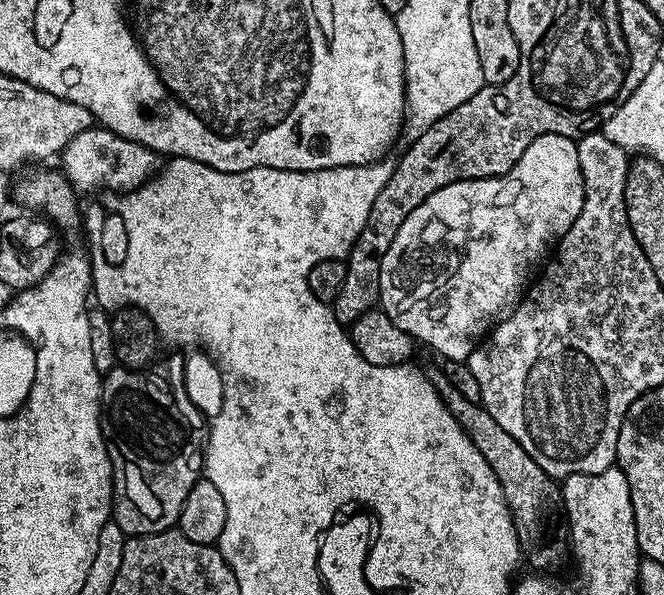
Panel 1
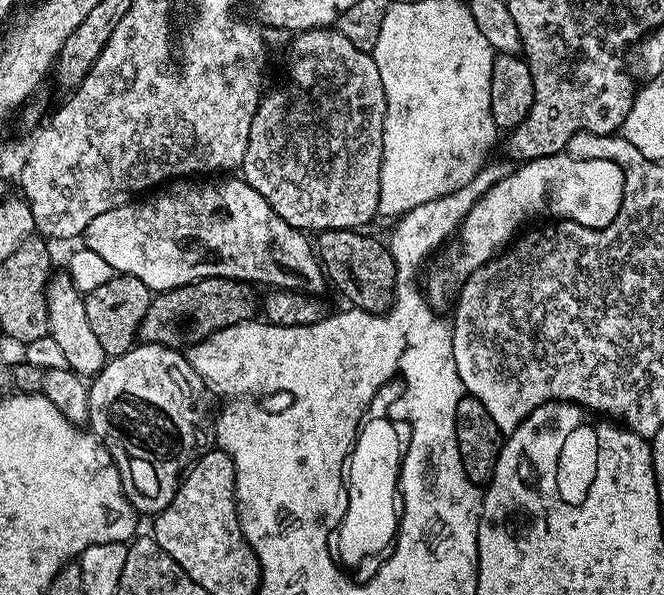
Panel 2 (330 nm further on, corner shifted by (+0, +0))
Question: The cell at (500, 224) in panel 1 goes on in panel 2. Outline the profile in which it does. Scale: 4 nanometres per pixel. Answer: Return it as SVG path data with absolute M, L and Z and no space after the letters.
M561 154L523 161L508 177L487 190L466 214L454 239L443 249L440 269L428 280L428 303L437 310L444 310L447 304L449 307L454 290L459 289L462 278L507 248L525 227L524 219L548 216L544 218L551 218L553 221L572 220L582 226L605 228L610 226L610 222L614 222L614 218L618 218L623 197L624 172L609 160L583 160Z

